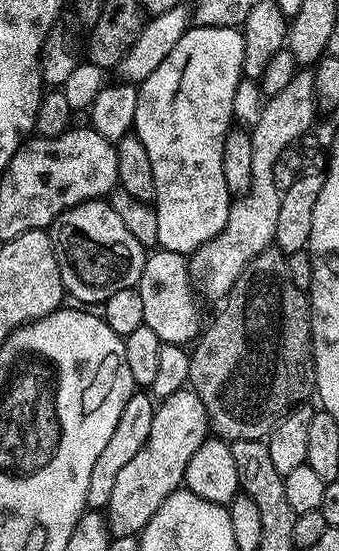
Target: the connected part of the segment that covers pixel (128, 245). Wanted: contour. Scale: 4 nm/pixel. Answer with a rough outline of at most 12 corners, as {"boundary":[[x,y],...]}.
{"boundary":[[111,201],[60,215],[62,284],[102,304],[138,286],[146,248]]}

